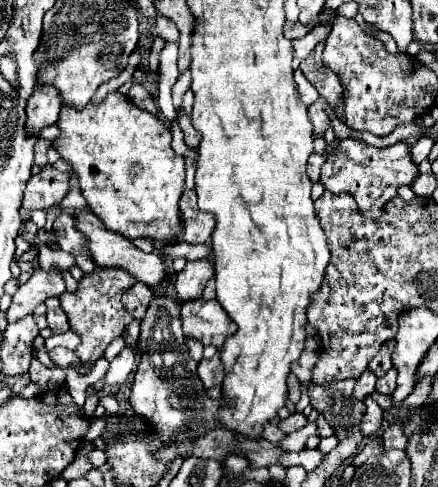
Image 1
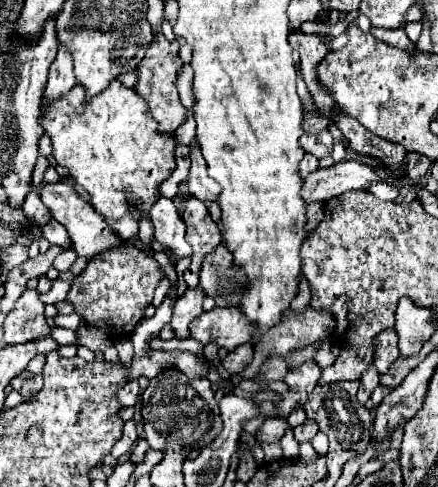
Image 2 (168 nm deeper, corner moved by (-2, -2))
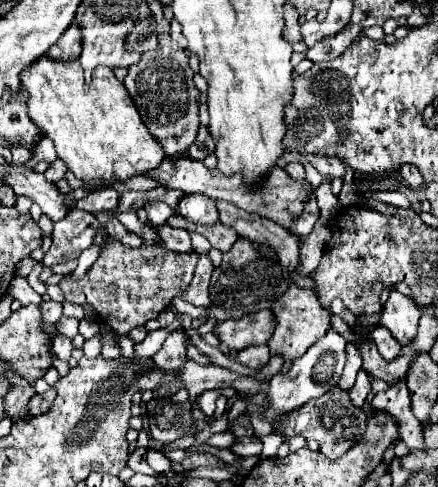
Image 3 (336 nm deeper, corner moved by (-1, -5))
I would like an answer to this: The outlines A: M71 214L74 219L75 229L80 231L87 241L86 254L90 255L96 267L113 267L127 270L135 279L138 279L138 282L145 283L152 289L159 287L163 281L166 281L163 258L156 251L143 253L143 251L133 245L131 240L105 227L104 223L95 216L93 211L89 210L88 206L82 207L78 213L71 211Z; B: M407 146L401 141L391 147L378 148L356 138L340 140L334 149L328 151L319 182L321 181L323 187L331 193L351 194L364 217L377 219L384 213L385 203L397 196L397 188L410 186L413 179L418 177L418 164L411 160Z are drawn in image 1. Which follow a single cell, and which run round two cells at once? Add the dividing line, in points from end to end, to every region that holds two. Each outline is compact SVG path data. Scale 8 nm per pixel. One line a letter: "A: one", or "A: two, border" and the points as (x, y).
A: one
B: one

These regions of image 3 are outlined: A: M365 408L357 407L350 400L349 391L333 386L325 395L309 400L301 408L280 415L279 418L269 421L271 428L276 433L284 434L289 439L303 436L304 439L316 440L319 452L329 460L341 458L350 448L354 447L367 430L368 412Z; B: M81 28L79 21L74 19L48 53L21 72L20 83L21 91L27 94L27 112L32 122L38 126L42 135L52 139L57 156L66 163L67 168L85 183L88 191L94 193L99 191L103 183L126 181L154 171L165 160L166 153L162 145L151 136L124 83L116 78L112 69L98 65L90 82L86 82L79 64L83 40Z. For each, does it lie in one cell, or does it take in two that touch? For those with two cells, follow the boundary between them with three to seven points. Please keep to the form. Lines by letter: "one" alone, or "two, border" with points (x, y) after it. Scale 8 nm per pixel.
A: one
B: two, border (46, 54), (57, 60), (78, 61)

